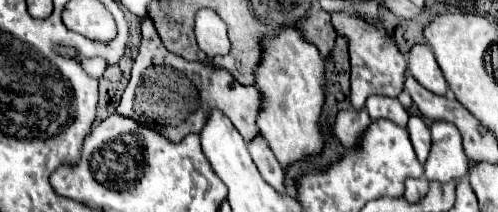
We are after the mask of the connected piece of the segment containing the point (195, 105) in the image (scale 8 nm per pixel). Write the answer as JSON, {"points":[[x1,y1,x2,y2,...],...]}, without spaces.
{"points":[[141,20,141,46,139,46,139,54,133,62,133,70,131,70,131,80,125,88,125,94,117,106,117,112,121,116,131,116,133,120,139,120,143,126,149,128,163,128,159,130,159,134,167,136,167,140,171,142,179,142,183,136,187,134,199,134,203,124,207,122,207,112,211,112,211,108,219,108,227,118,231,118,231,122,235,124,235,128,239,130,239,134,249,142,255,136,259,136,259,128,255,124,257,114,261,112,261,90,257,86,241,86,231,72,223,70,223,68,215,68,215,64,211,64,211,58,207,62,189,62,173,52,169,52,159,34,153,28,151,20]]}

